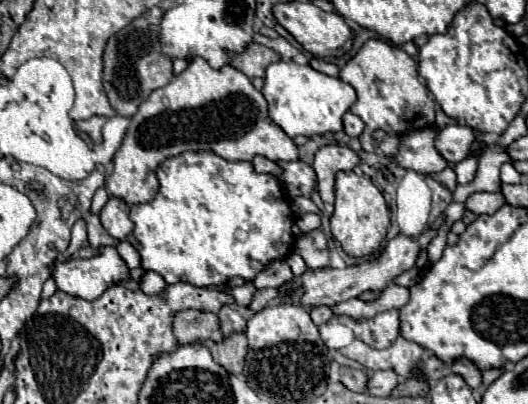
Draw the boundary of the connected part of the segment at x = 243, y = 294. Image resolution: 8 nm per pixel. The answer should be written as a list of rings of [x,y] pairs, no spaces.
[[[249,282],[249,284],[243,284],[243,286],[233,286],[233,288],[225,288],[223,290],[225,294],[233,296],[233,300],[241,306],[247,306],[255,294],[255,286]]]

